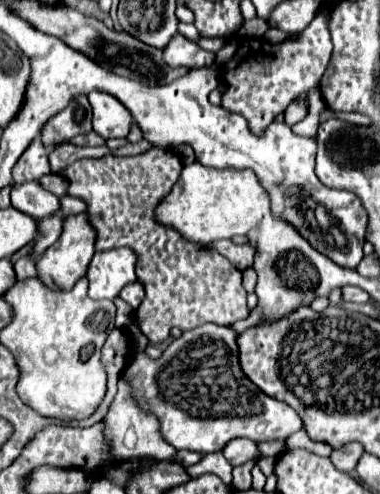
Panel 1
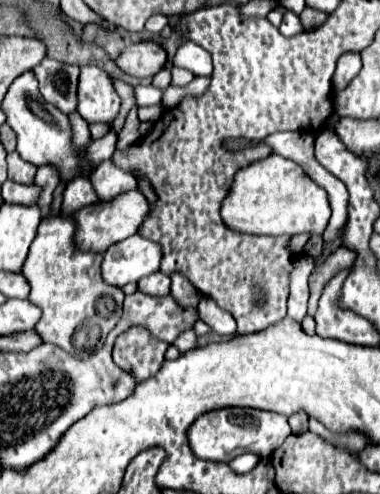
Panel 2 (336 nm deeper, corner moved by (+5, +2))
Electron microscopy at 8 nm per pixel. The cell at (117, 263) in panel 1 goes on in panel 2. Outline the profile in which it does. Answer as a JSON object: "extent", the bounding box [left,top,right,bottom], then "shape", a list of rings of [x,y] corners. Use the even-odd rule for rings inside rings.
{"extent":[103,235,161,285],"shape":[[[133,235],[119,243],[113,243],[105,251],[103,259],[103,279],[111,285],[137,283],[141,277],[159,271],[161,265],[161,245]]]}

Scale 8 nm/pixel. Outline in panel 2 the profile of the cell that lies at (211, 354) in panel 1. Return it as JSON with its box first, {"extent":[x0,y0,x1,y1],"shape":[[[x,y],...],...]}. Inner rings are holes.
{"extent":[189,409,291,463],"shape":[[[221,409],[199,417],[189,427],[189,445],[199,459],[215,461],[215,463],[229,463],[239,453],[257,453],[263,459],[269,459],[273,449],[277,449],[287,437],[291,435],[291,427],[285,415],[259,411],[259,409]]]}

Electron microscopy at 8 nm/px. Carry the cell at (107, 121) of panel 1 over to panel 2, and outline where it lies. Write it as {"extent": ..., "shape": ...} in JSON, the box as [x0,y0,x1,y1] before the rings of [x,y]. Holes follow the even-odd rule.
{"extent":[77,65,121,123],"shape":[[[83,65],[77,85],[77,113],[87,123],[111,123],[121,107],[113,79],[95,65]]]}

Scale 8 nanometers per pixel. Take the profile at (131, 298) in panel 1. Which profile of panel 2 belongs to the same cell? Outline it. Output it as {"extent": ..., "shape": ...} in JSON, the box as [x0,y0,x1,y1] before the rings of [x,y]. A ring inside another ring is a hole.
{"extent":[139,271,171,295],"shape":[[[157,271],[139,281],[139,291],[147,295],[169,295],[169,285],[171,285],[169,275]]]}

